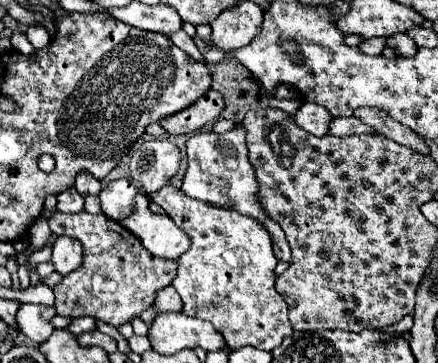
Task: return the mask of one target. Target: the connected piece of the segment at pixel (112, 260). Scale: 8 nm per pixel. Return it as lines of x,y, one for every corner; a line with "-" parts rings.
88,211
76,213
76,215
68,215
68,213
56,213
50,221
48,227
54,235
68,235
76,241
82,243
84,249
84,263
80,269
72,271
70,275
66,275
56,287
54,287
54,295
56,295
56,311
58,315
64,317
84,317
90,315
94,319
102,319
114,327
130,323
134,317
140,317
144,309
148,309
154,303
154,297
160,289
168,287
174,279
174,273
178,271
176,261
168,261
168,259
160,259
150,255
142,243
128,231
124,229
118,221
100,215
90,215

